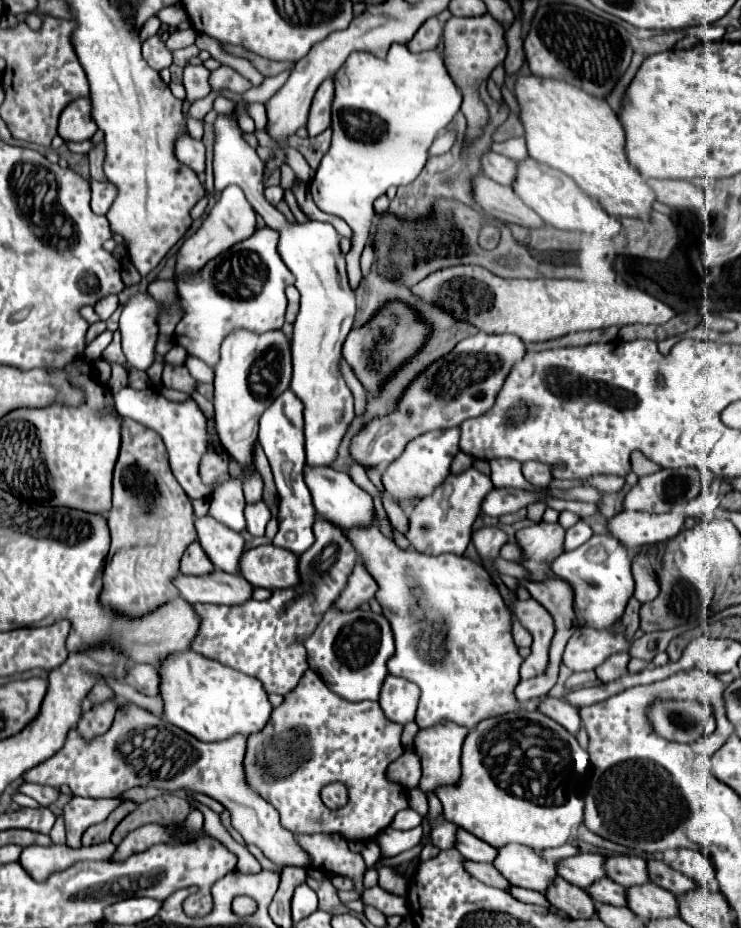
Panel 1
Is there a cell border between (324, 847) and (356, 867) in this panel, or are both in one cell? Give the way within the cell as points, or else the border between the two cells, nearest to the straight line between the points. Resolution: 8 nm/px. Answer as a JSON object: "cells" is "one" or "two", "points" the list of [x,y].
{"cells":"one","points":[[335,866]]}

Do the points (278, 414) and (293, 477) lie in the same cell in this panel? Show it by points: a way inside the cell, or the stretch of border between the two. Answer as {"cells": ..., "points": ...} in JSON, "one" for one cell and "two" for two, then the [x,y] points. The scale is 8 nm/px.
{"cells":"one","points":[[299,465]]}

